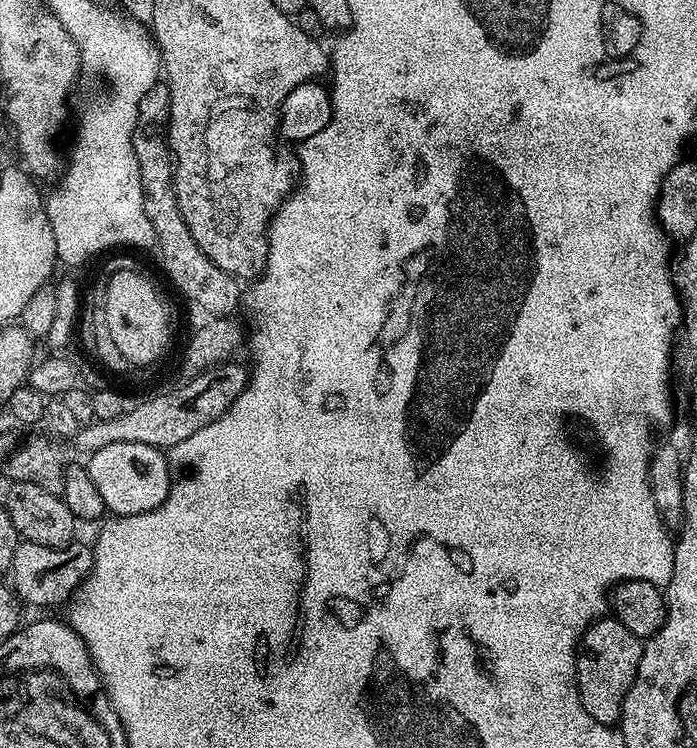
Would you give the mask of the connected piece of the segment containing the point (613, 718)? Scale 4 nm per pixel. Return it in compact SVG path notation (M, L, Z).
M615 618L598 619L587 628L576 658L576 688L590 718L610 725L619 721L622 702L626 698L626 690L630 690L634 682L634 674L638 674L643 649L641 637L630 634L630 630Z

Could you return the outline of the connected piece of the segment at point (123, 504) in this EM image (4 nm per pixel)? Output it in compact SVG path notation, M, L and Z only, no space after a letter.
M114 442L114 446L102 446L102 450L87 457L86 467L113 517L146 514L162 506L174 479L167 455L161 449L142 442Z

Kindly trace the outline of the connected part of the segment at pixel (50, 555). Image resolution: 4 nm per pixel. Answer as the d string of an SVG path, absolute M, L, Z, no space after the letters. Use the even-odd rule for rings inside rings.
M23 541L14 550L10 569L11 587L17 597L36 608L52 608L55 604L67 605L75 591L92 571L92 550L86 543L71 542L62 548L51 548L37 542Z

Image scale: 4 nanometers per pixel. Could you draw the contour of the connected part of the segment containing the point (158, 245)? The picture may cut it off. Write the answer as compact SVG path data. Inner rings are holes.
M157 82L150 86L150 90L146 90L146 94L142 94L132 135L134 154L138 158L138 170L142 178L146 218L150 218L150 226L154 226L154 248L155 251L160 251L160 264L164 267L169 282L205 314L206 302L212 302L214 296L214 270L220 268L214 266L214 262L210 262L210 258L202 254L198 242L194 242L194 234L190 234L190 226L186 226L182 210L176 201L174 161L166 139L169 110L170 94L167 83Z

